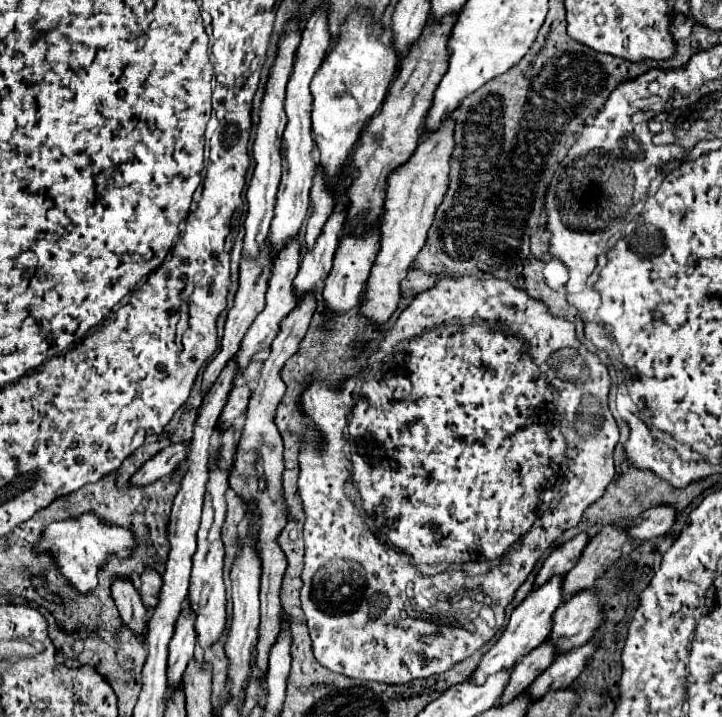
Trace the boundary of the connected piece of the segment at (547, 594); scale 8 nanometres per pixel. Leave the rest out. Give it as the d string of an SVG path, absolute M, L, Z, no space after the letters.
M563 576L549 578L543 586L531 590L529 596L513 610L505 632L501 634L501 638L497 640L497 644L481 658L481 664L473 672L473 678L475 678L477 684L483 684L489 674L495 674L495 672L499 672L503 668L513 668L521 656L525 656L527 652L531 652L533 648L537 648L537 644L541 644L541 642L547 640L547 636L551 632L551 624L553 624L553 612L565 600L563 592L561 592L561 580L563 580Z

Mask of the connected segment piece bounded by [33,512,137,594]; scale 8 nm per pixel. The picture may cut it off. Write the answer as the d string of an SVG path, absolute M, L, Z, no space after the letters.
M85 512L77 518L59 520L59 522L45 526L41 540L37 544L33 544L33 552L37 552L37 554L47 552L53 556L53 560L57 564L57 572L79 594L87 594L87 592L95 590L97 570L101 570L109 562L111 556L129 558L135 548L137 548L137 538L129 528L105 524L103 520L97 518L95 512Z

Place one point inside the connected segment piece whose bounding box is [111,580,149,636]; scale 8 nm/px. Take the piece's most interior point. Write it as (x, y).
(133, 613)

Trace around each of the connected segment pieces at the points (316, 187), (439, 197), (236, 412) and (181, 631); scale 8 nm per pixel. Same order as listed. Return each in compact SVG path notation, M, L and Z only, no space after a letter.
M317 168L317 176L313 180L311 206L313 206L313 214L311 214L309 222L307 222L307 232L305 232L307 250L313 248L317 234L321 234L321 228L323 228L325 220L329 218L329 212L333 210L333 198L331 198L331 192L327 190L327 184L323 180L323 170L321 168Z
M449 114L443 118L437 130L421 134L415 154L407 160L407 164L401 164L389 176L385 212L381 216L381 250L371 268L371 276L367 280L367 298L361 306L361 314L375 324L387 322L395 312L399 302L399 282L405 278L405 272L423 248L427 230L431 228L435 212L443 202L449 186L449 160L455 148L453 130L455 124Z
M239 384L233 388L233 392L229 394L229 400L219 416L219 422L217 422L219 430L227 430L233 424L233 420L245 412L249 396L251 396L251 390L247 384Z
M185 608L175 624L175 634L169 642L169 666L167 666L167 686L177 690L181 686L181 676L193 658L195 646L195 628L193 628L193 610Z

